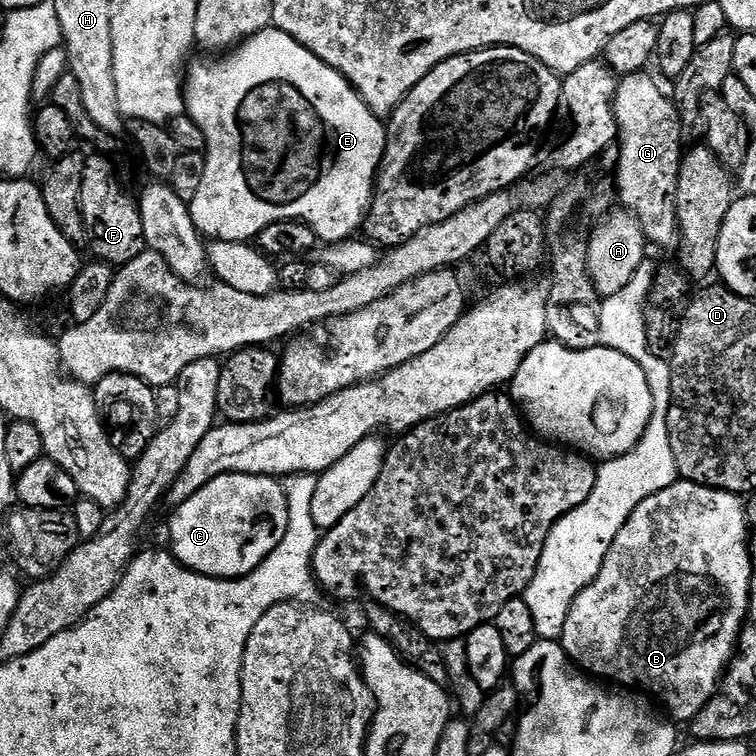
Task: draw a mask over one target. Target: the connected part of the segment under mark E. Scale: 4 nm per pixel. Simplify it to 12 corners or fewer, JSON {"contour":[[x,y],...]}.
{"contour":[[269,26],[187,69],[209,241],[355,237],[388,146]]}

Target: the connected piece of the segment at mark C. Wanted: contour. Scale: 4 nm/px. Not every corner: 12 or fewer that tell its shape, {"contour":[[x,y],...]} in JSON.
{"contour":[[226,474],[182,502],[170,551],[239,580],[288,525],[283,483]]}

